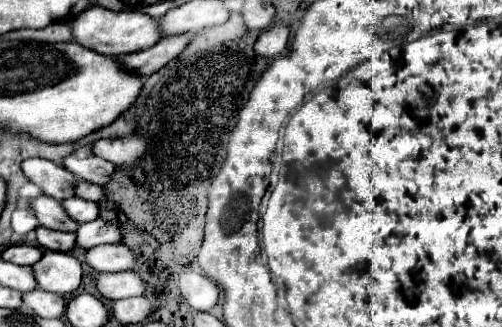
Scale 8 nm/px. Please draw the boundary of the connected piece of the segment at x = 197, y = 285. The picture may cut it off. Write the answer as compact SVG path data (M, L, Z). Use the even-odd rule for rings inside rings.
M194 271L180 273L178 285L180 285L180 293L184 301L196 311L210 311L216 305L218 295L220 295L214 281Z

